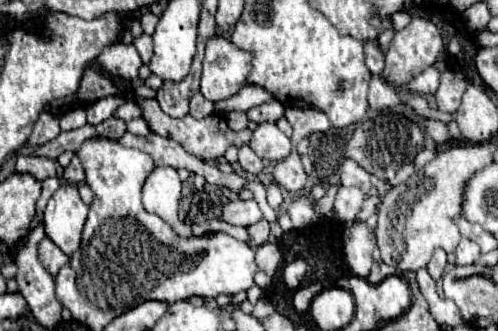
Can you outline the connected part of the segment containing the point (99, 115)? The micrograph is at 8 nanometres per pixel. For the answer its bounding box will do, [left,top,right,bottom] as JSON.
[87,96,127,126]

